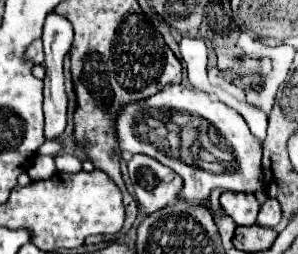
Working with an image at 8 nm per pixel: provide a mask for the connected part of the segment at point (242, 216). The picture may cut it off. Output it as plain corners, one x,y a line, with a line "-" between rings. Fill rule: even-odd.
224,192
220,196
222,208
228,212
228,216
238,224
238,226
252,226
256,224
256,216
260,210
260,202
256,200
254,194
244,194
244,192

